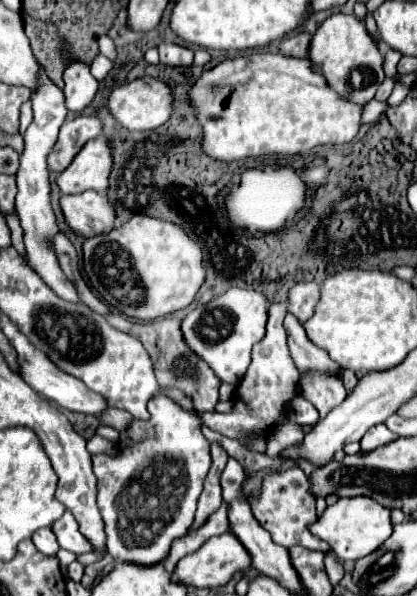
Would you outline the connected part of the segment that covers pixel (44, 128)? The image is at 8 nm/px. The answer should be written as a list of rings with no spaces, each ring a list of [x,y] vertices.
[[[42,71],[42,89],[32,95],[32,107],[34,107],[34,121],[24,133],[24,151],[20,157],[20,171],[16,175],[18,183],[18,195],[16,195],[16,213],[20,217],[22,229],[24,229],[24,243],[30,259],[30,267],[42,277],[42,281],[64,301],[80,303],[78,293],[74,285],[64,277],[62,269],[58,269],[58,259],[54,253],[50,253],[50,245],[46,245],[46,237],[54,237],[58,229],[54,229],[54,213],[50,207],[50,171],[48,171],[48,155],[58,139],[60,125],[64,123],[68,111],[64,105],[64,93],[58,89],[52,81],[48,81],[46,71]]]

